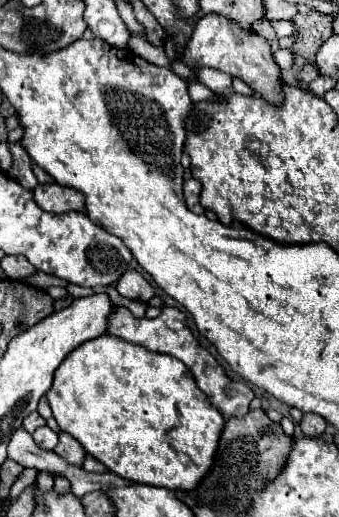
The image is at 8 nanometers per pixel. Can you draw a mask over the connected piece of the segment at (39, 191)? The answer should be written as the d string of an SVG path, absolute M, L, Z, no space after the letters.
M59 183L37 185L33 189L33 199L41 209L45 209L49 213L69 213L69 211L85 209L85 199L83 199L81 191L63 187Z

